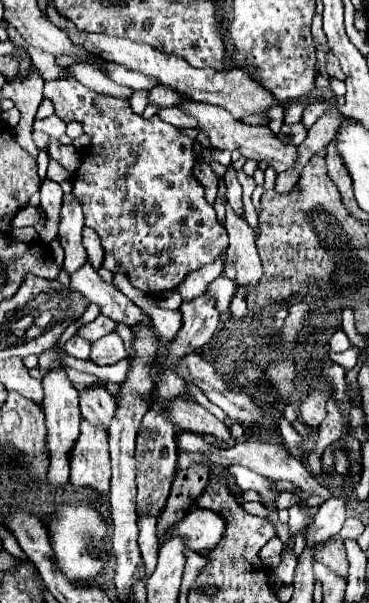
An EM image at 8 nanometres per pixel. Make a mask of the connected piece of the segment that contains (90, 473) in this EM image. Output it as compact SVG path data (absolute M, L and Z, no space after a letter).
M82 419L80 439L70 457L70 483L74 487L94 489L98 495L108 497L110 483L110 455L108 433L92 427Z

